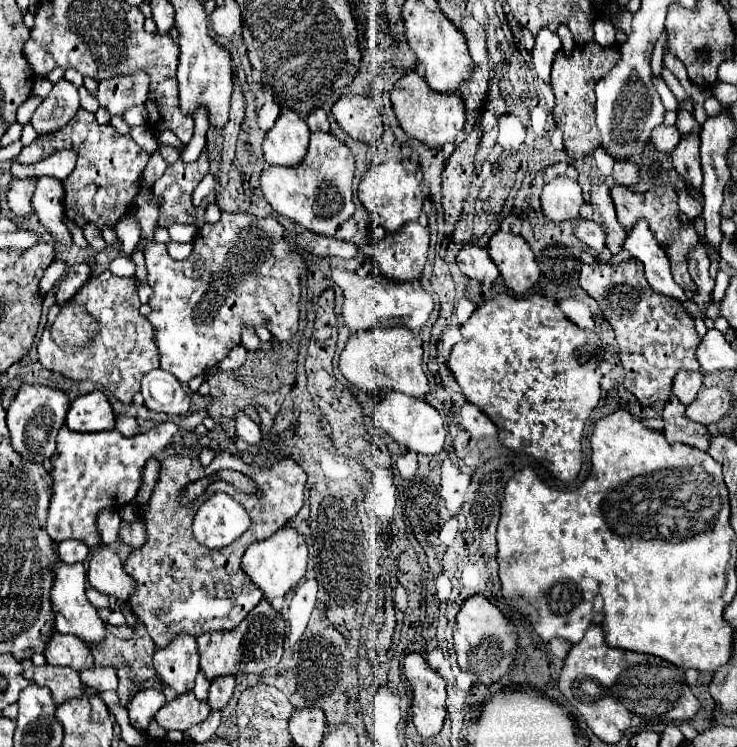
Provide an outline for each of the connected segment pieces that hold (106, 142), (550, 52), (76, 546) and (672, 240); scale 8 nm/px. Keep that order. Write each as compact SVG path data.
M78 109L76 117L54 133L38 135L38 139L24 147L16 161L22 165L30 165L50 157L60 149L74 149L78 153L76 169L68 175L64 185L64 209L66 217L76 221L80 227L84 223L102 225L116 225L120 217L124 217L140 187L140 175L148 163L148 153L132 141L130 135L118 133L112 125L98 125L94 113L86 109Z
M540 31L536 35L536 45L532 49L532 59L538 77L542 77L546 83L550 81L550 67L554 61L554 53L560 49L560 39L554 39L552 31Z
M62 541L58 543L58 555L64 563L78 563L78 561L86 561L90 549L84 543L78 541Z
M622 185L612 187L612 201L616 205L616 213L618 213L618 221L620 225L630 231L630 227L638 221L638 219L646 219L650 225L652 235L656 235L656 241L662 245L662 249L666 251L670 265L672 265L672 273L676 275L676 283L684 289L684 291L698 291L694 279L690 279L688 273L688 263L686 263L686 255L690 253L690 247L694 247L694 243L698 243L698 235L692 227L692 223L688 219L684 219L678 211L676 205L676 191L670 185L656 185L644 193L634 193Z

